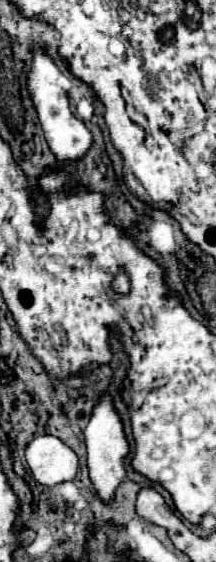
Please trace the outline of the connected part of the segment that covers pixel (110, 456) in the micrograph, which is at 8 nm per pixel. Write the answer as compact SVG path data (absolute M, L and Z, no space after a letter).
M104 395L98 401L98 405L94 407L92 419L86 425L86 429L84 429L84 437L86 437L86 447L88 447L88 473L90 473L90 481L92 481L94 489L96 489L96 495L104 503L112 503L116 487L126 477L124 457L128 455L128 441L124 437L122 421L120 421L118 413L114 411L112 401L110 401L108 395Z

